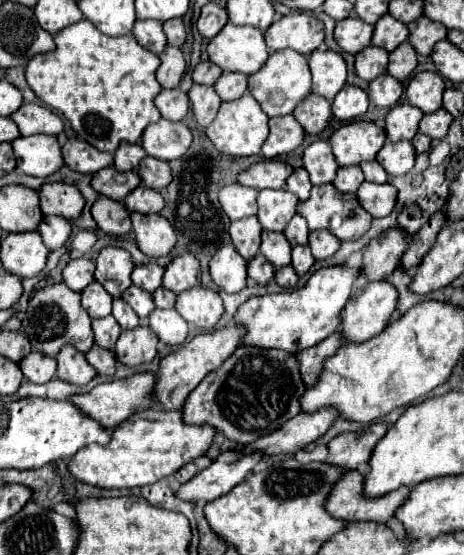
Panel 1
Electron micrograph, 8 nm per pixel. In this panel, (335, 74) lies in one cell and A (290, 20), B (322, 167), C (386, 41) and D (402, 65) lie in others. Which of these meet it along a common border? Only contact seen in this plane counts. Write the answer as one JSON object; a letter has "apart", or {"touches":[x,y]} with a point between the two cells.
{"A":{"touches":[315,49]},"B":"apart","C":"apart","D":"apart"}

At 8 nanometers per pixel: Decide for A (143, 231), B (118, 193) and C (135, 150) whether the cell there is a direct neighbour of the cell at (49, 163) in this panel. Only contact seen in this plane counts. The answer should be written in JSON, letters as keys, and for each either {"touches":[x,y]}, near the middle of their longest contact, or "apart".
{"A":"apart","B":"apart","C":"apart"}

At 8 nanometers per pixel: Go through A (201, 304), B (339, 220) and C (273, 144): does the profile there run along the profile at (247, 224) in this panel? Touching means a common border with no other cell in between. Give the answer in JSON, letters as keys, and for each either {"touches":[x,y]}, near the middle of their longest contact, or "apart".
{"A":"apart","B":"apart","C":"apart"}

